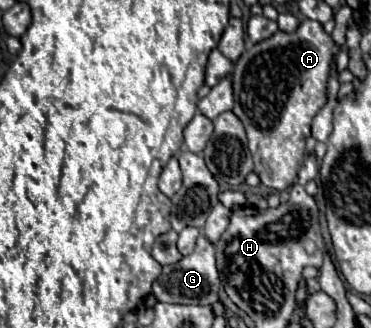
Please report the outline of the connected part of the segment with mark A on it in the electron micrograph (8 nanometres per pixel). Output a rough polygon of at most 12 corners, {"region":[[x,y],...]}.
{"region":[[312,19],[234,65],[254,171],[294,185],[340,47]]}

